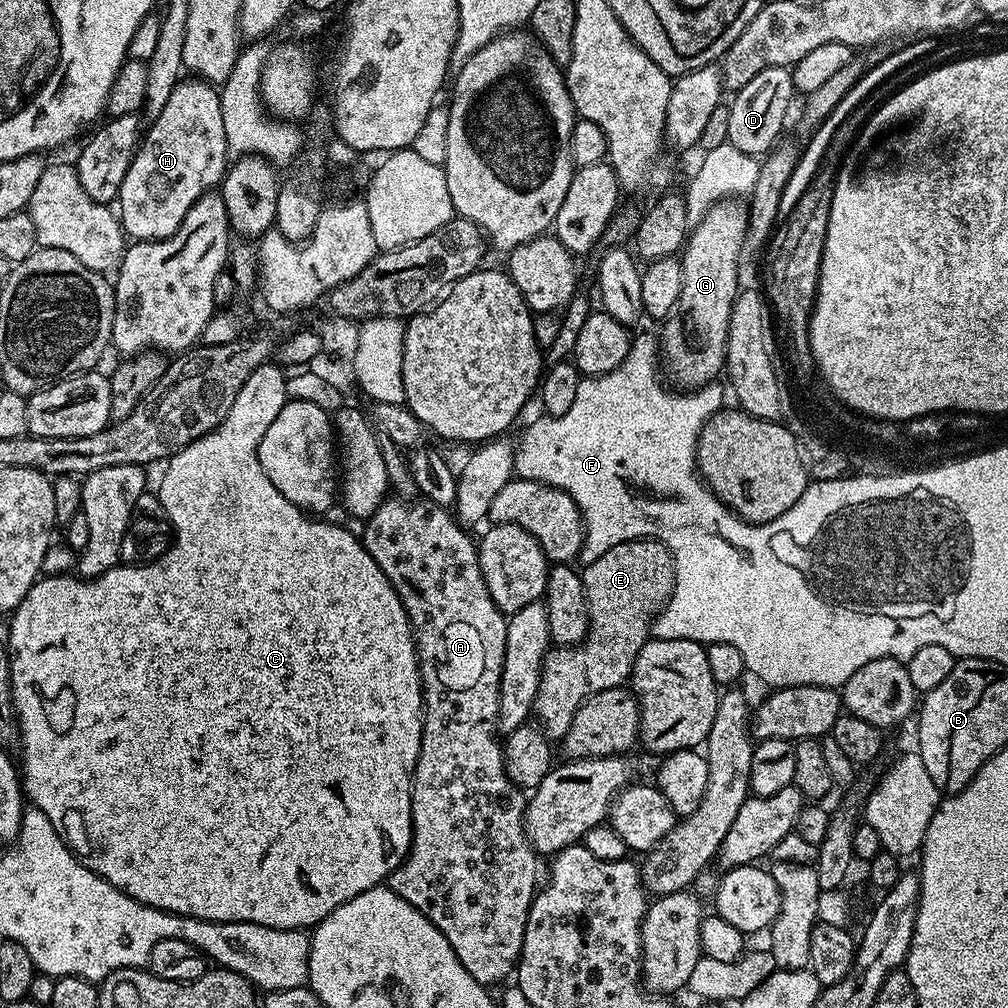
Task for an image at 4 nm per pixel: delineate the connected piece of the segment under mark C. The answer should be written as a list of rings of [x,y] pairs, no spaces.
[[[269,362],[258,366],[258,370],[254,370],[254,374],[246,378],[242,390],[238,390],[238,398],[234,398],[234,406],[230,406],[230,414],[226,414],[224,421],[214,431],[207,432],[202,438],[190,442],[181,452],[168,457],[168,469],[160,480],[160,496],[158,495],[158,503],[166,510],[174,533],[172,547],[165,556],[159,556],[151,564],[117,566],[106,570],[106,574],[88,579],[76,574],[41,575],[40,579],[30,586],[26,598],[22,598],[22,602],[11,613],[6,647],[12,661],[12,700],[16,704],[16,718],[20,726],[18,768],[22,773],[25,797],[30,801],[31,807],[42,810],[46,818],[54,822],[64,841],[86,867],[97,872],[115,888],[120,888],[126,895],[133,896],[138,902],[160,908],[164,912],[176,912],[180,916],[192,916],[196,920],[218,920],[222,924],[261,924],[267,928],[311,930],[323,922],[335,908],[350,902],[350,898],[383,885],[392,875],[392,871],[408,856],[408,849],[412,847],[412,772],[418,762],[424,729],[424,687],[420,681],[420,660],[416,657],[416,638],[412,634],[412,623],[408,620],[400,595],[396,593],[378,562],[374,562],[374,558],[365,550],[361,537],[357,533],[355,536],[350,529],[343,528],[340,524],[327,524],[324,521],[327,519],[313,518],[286,498],[282,498],[274,482],[266,478],[266,470],[262,470],[262,462],[256,451],[262,434],[270,430],[270,422],[278,418],[278,414],[289,401],[287,380],[285,369],[279,363]]]

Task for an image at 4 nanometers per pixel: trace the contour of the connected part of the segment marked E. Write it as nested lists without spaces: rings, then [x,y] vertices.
[[[627,540],[618,546],[614,546],[610,550],[606,550],[606,554],[602,554],[602,558],[594,558],[594,562],[583,565],[582,575],[584,578],[584,589],[586,590],[586,602],[588,603],[588,613],[590,614],[590,626],[588,627],[588,636],[576,645],[575,648],[553,647],[548,655],[544,657],[544,665],[542,666],[542,674],[540,675],[540,685],[538,686],[538,694],[536,695],[536,707],[534,709],[535,719],[538,721],[539,727],[544,729],[544,732],[549,736],[549,739],[554,742],[563,741],[566,730],[570,730],[570,724],[574,722],[574,714],[582,706],[582,702],[588,696],[598,694],[607,688],[621,687],[631,677],[632,667],[638,658],[638,650],[642,650],[644,643],[650,639],[650,629],[653,619],[657,612],[668,603],[668,599],[672,597],[672,591],[676,585],[676,567],[672,561],[672,554],[669,552],[665,544],[659,540]]]

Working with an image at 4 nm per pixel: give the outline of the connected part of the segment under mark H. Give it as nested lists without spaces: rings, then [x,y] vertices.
[[[181,78],[178,86],[174,86],[166,106],[162,106],[162,114],[154,117],[151,123],[149,128],[147,125],[140,146],[126,170],[126,178],[118,197],[120,227],[133,241],[170,238],[170,234],[174,234],[174,230],[182,226],[186,214],[190,214],[190,206],[194,206],[194,202],[198,202],[198,198],[202,198],[207,192],[213,191],[223,181],[224,174],[230,167],[220,93],[208,81]]]

